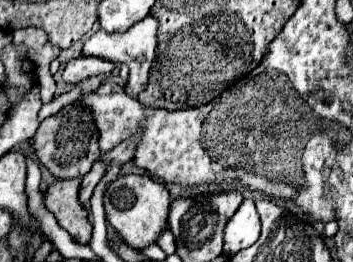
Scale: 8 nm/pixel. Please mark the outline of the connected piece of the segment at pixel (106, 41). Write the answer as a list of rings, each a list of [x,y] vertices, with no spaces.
[[[147,16],[141,22],[137,22],[135,26],[131,26],[127,32],[123,34],[107,34],[107,32],[95,32],[93,36],[85,42],[83,46],[83,54],[85,56],[97,56],[97,58],[105,58],[111,62],[119,62],[119,64],[127,64],[129,66],[129,82],[125,86],[127,96],[135,98],[143,92],[147,78],[149,78],[149,70],[151,64],[155,60],[155,48],[157,48],[157,28],[159,22],[155,20],[155,16]]]

